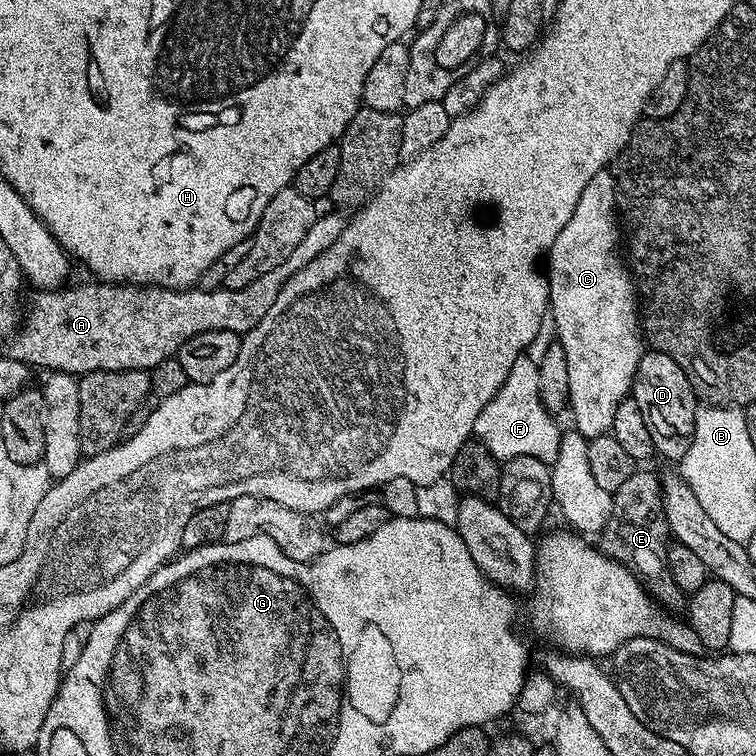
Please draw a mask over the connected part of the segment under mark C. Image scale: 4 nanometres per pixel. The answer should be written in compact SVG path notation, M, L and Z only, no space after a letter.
M605 170L594 174L590 178L586 190L582 190L582 198L578 198L578 206L574 206L574 214L570 214L570 222L566 222L566 227L558 238L554 238L554 246L549 250L546 257L546 275L548 278L548 302L550 305L550 320L556 323L555 339L566 350L566 366L570 370L570 394L568 395L568 408L572 412L572 420L575 431L581 432L586 438L602 436L611 433L614 414L618 411L620 403L629 399L632 390L632 379L636 373L636 367L640 357L646 351L645 341L642 339L642 317L638 311L638 293L633 277L622 259L622 252L616 249L616 236L618 240L618 209L616 206L616 177L611 171Z

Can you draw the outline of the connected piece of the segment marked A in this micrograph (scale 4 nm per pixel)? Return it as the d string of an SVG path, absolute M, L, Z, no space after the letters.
M336 212L317 215L316 221L306 230L306 238L294 246L294 254L285 264L274 266L262 278L250 282L250 286L241 288L157 288L155 286L133 286L115 282L92 282L96 284L76 284L63 290L44 290L39 293L40 308L23 317L22 323L12 333L6 344L6 355L18 362L48 372L68 372L71 376L82 377L88 372L105 372L106 370L151 370L159 366L163 360L175 357L180 348L199 332L214 330L230 330L237 334L250 331L266 313L274 306L274 298L282 290L282 286L290 277L302 270L318 254L322 254L342 234L346 220Z

